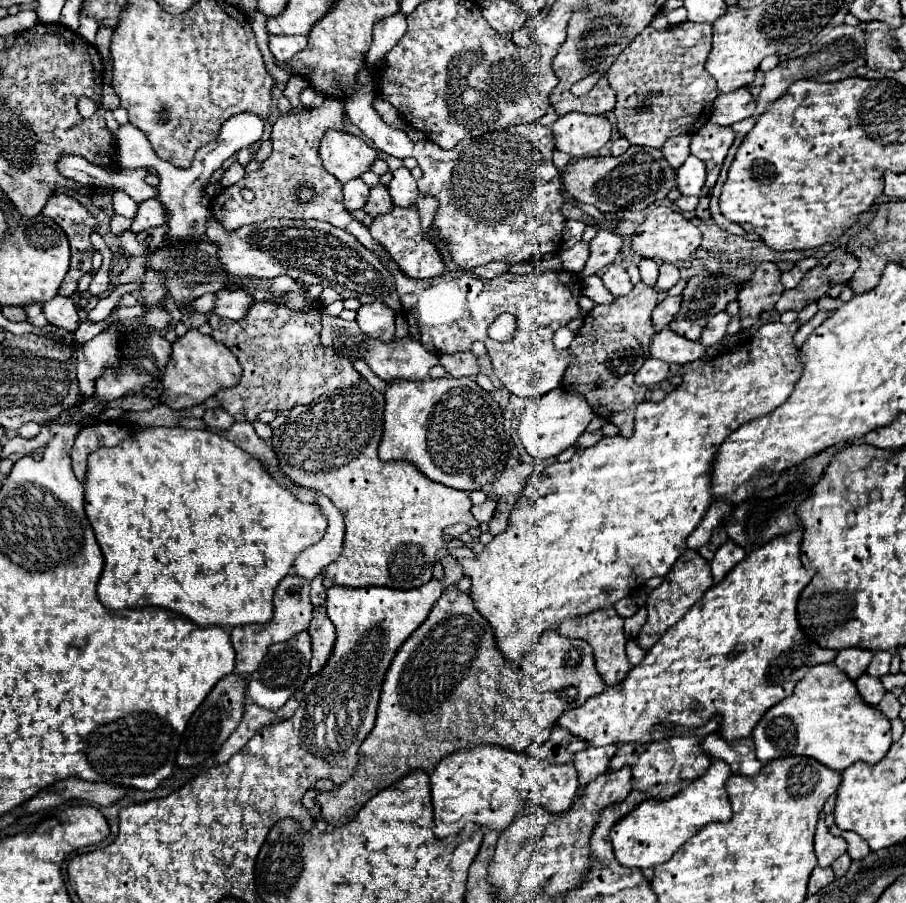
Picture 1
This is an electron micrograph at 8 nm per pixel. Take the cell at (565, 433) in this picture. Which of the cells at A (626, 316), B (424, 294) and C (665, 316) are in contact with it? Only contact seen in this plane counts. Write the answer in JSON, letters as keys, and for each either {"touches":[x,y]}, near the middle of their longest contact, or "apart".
{"A":{"touches":[583,398]},"B":{"touches":[547,393]},"C":"apart"}

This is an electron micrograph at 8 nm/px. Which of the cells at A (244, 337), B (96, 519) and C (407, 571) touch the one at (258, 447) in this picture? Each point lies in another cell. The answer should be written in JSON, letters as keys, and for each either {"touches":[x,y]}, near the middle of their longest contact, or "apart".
{"A":{"touches":[244,420]},"B":{"touches":[257,460]},"C":{"touches":[280,468]}}

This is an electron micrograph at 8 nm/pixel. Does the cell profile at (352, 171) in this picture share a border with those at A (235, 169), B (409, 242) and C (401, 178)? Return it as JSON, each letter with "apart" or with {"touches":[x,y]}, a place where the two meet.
{"A":"apart","B":"apart","C":"apart"}

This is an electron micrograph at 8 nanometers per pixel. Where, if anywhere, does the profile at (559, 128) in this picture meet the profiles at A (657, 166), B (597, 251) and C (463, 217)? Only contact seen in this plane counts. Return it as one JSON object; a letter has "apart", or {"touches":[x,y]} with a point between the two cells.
{"A":{"touches":[586,157]},"B":"apart","C":{"touches":[553,137]}}

